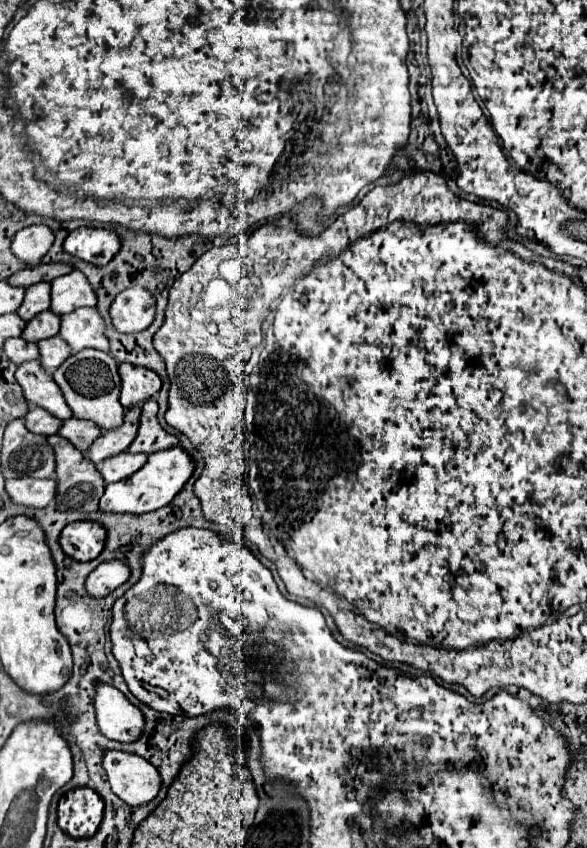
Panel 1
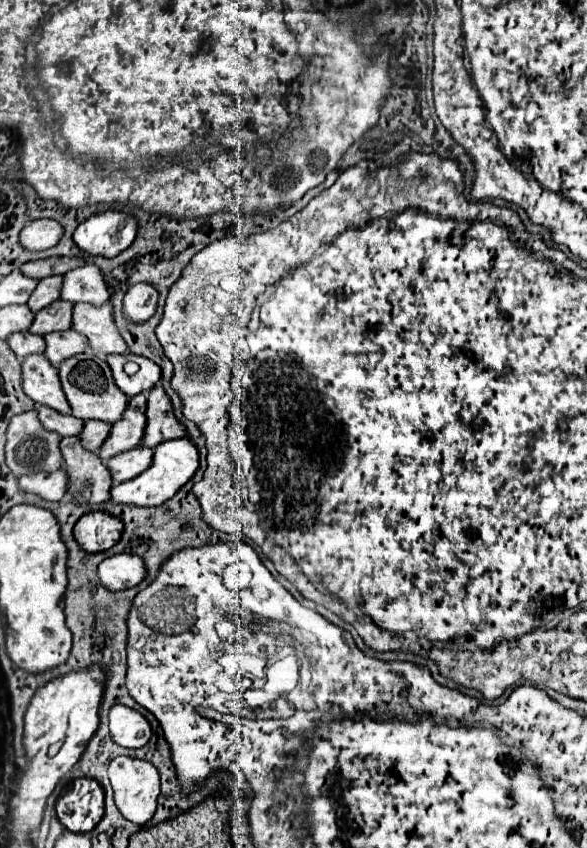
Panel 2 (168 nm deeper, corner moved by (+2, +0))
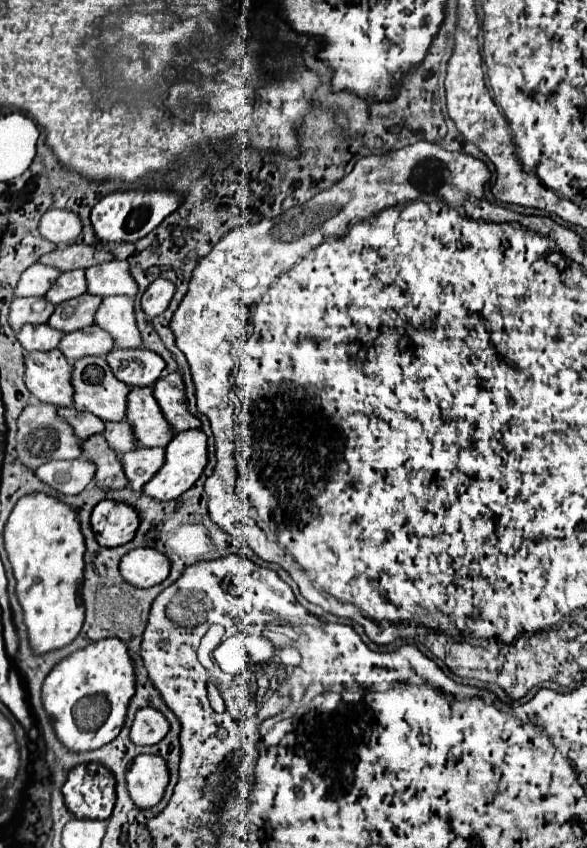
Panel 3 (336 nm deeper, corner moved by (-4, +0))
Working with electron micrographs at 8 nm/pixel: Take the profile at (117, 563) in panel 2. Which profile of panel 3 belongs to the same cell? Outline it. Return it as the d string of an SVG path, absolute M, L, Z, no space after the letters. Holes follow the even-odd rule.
M133 549L121 559L121 575L135 587L153 587L169 577L171 563L157 549Z

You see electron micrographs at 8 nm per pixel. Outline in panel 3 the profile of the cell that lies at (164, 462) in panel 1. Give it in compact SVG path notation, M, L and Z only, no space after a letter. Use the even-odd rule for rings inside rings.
M193 429L193 431L181 431L173 437L173 441L165 447L167 451L167 459L165 465L155 473L155 477L143 487L143 493L147 493L153 499L159 501L171 501L177 499L179 495L183 495L203 473L205 465L207 465L207 437L201 429Z

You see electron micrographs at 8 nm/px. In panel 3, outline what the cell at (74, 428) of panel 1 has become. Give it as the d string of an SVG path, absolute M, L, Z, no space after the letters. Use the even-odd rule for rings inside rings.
M127 421L119 423L105 423L105 433L103 433L113 449L117 449L117 455L123 455L131 449L137 447L137 439L133 433L133 427Z

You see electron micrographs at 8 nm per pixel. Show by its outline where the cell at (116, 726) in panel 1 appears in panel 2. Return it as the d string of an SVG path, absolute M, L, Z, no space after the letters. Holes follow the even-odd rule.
M113 705L109 709L109 733L121 747L143 747L151 737L149 721L127 705Z

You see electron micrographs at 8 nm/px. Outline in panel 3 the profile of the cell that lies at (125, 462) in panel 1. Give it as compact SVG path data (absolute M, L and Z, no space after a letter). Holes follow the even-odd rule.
M137 447L123 455L123 469L129 479L129 485L135 491L141 491L143 485L163 467L165 449L161 447Z

